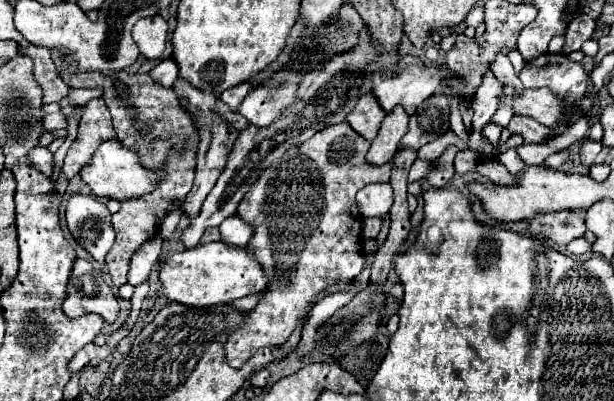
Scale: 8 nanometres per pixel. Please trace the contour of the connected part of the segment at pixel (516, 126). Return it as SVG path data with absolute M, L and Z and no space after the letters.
M514 116L508 124L508 130L512 134L522 134L526 144L542 144L542 142L548 142L550 138L556 136L552 128L546 128L528 116Z

